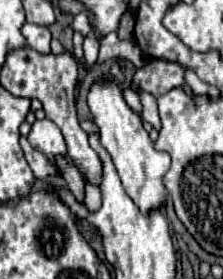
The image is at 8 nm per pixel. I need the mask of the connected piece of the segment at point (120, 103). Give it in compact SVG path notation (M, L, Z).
M111 79L97 81L89 91L89 107L93 113L93 119L101 133L101 145L111 155L111 161L121 177L121 183L127 191L127 195L133 199L133 203L141 209L141 213L149 215L151 211L165 211L165 185L163 175L169 169L169 155L155 151L149 133L143 129L143 121L137 113L133 113L125 99L121 89Z

